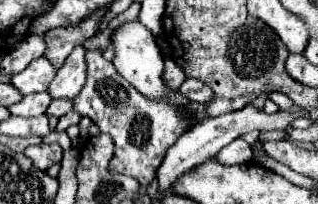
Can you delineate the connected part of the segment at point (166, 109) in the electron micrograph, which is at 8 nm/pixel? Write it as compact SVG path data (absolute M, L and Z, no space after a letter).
M97 49L85 53L87 81L79 95L73 99L73 109L83 117L89 117L103 133L109 133L115 141L115 155L111 159L111 171L135 177L143 187L147 187L167 153L167 149L193 125L201 123L207 113L203 103L189 103L187 107L177 107L165 99L147 99L131 83L127 83L113 67L105 61Z

